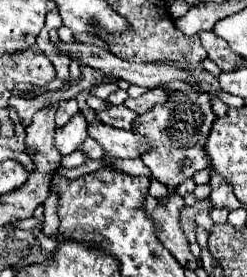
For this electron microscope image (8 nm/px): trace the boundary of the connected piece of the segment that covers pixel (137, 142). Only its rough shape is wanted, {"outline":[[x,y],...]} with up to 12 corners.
{"outline":[[89,125],[89,135],[105,149],[105,159],[135,159],[151,149],[131,129]]}

